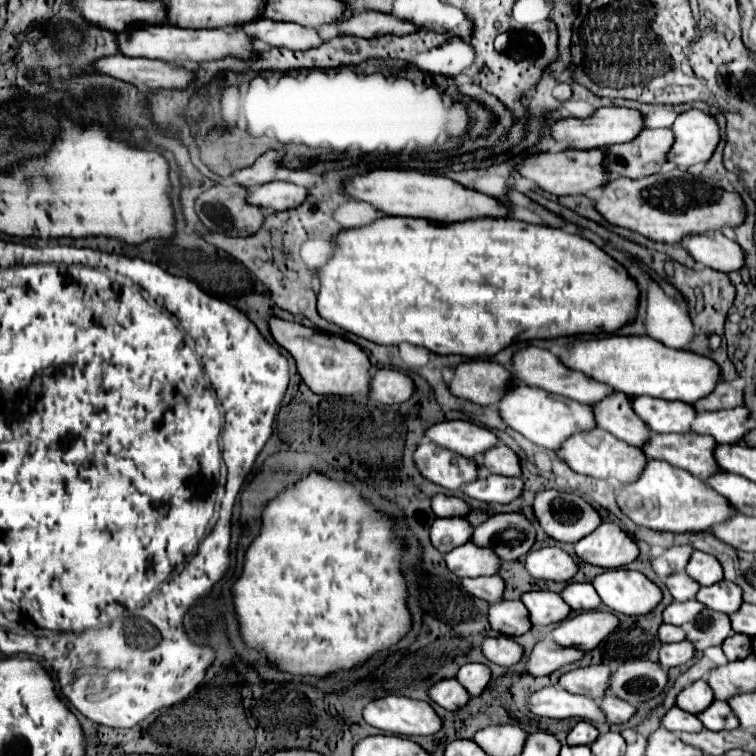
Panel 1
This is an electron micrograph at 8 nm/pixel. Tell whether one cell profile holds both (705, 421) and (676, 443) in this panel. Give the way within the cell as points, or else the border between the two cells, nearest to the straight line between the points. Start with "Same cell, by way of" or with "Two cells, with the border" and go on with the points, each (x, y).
Two cells, with the border (691, 431), (695, 432), (696, 434), (713, 436), (718, 441), (719, 445)

